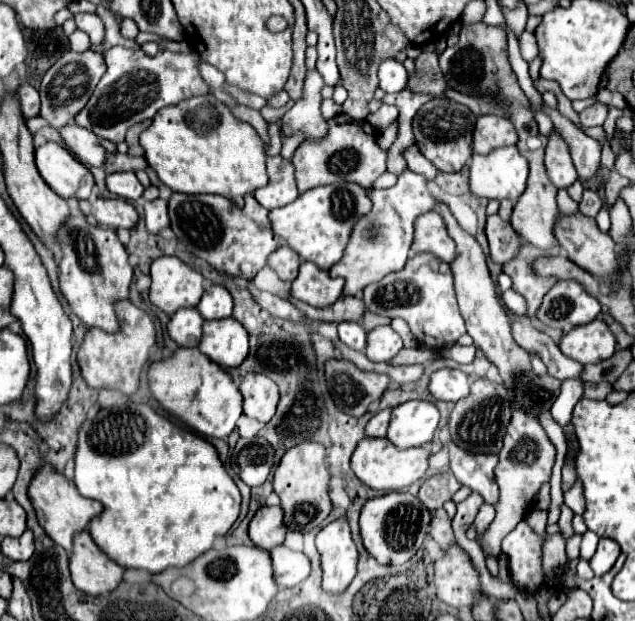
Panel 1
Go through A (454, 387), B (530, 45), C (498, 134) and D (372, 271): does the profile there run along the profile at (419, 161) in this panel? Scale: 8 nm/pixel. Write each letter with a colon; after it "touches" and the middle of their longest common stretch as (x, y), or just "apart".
A: apart
B: apart
C: apart
D: touches (417, 173)

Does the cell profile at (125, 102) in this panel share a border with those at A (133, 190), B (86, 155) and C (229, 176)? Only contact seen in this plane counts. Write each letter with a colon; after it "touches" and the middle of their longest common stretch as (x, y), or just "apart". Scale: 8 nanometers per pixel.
A: apart
B: touches (88, 129)
C: touches (178, 102)

